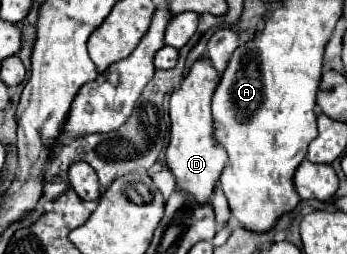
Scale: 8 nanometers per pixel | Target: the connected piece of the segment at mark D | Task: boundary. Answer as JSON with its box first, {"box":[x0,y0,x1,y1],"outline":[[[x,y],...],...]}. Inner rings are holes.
{"box":[165,57,227,203],"outline":[[[201,57],[193,63],[189,73],[185,75],[181,87],[173,91],[169,101],[169,117],[171,117],[171,139],[165,151],[167,165],[171,167],[177,185],[189,191],[197,203],[209,203],[213,189],[219,181],[221,169],[227,163],[227,155],[223,147],[217,147],[217,139],[213,139],[213,115],[211,115],[211,97],[215,87],[219,85],[217,71],[209,67],[209,59]]]}

